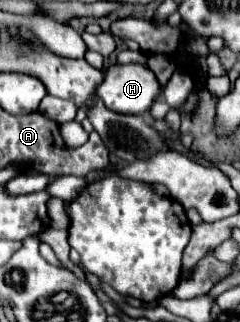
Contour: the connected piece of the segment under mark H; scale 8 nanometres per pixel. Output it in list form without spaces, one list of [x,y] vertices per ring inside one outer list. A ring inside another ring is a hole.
[[[115,63],[107,67],[95,93],[107,109],[125,115],[143,115],[153,105],[161,87],[149,67]]]

